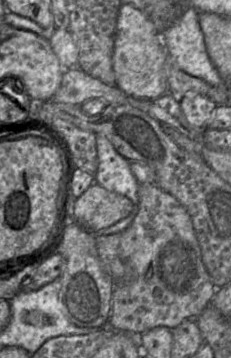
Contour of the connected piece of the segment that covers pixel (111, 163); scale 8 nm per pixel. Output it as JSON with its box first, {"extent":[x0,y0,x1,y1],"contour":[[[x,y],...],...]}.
{"extent":[94,133,139,235],"contour":[[[101,133],[96,134],[98,169],[95,182],[105,189],[124,195],[133,203],[129,216],[116,224],[94,234],[111,235],[121,233],[130,226],[139,211],[139,183],[130,168],[130,161],[123,157]]]}

